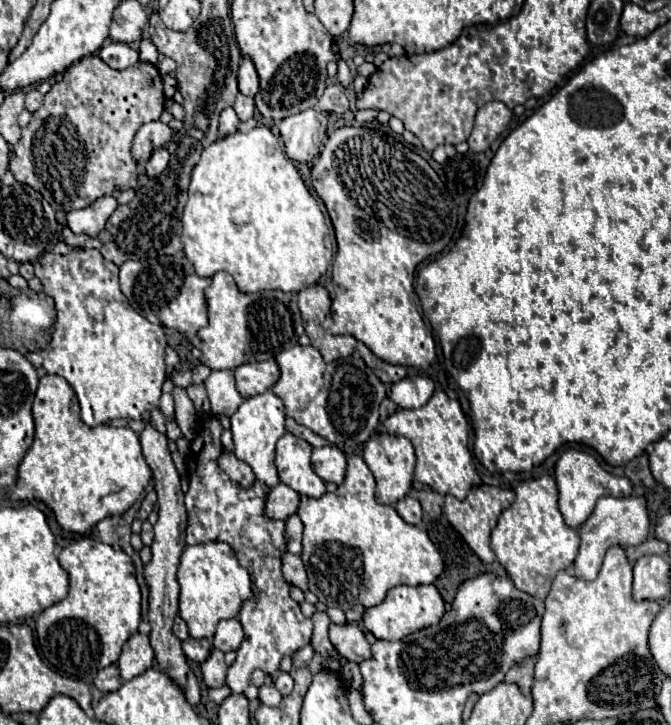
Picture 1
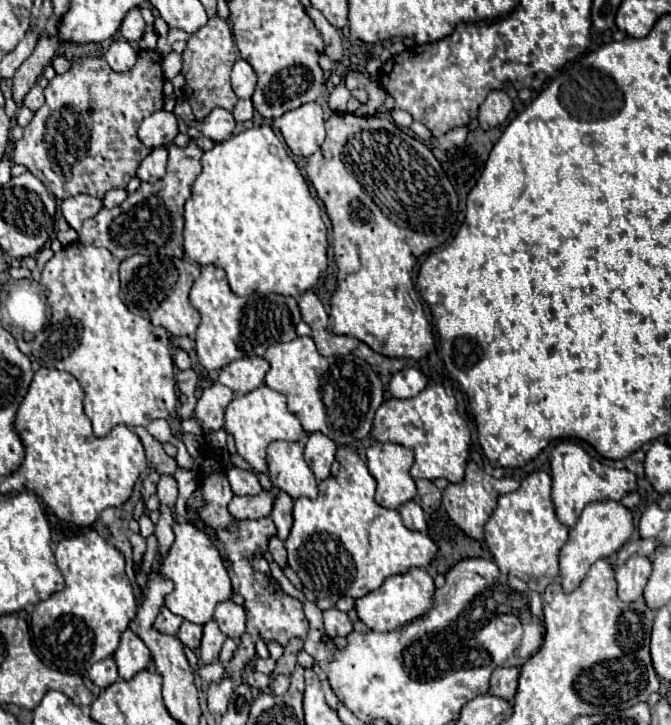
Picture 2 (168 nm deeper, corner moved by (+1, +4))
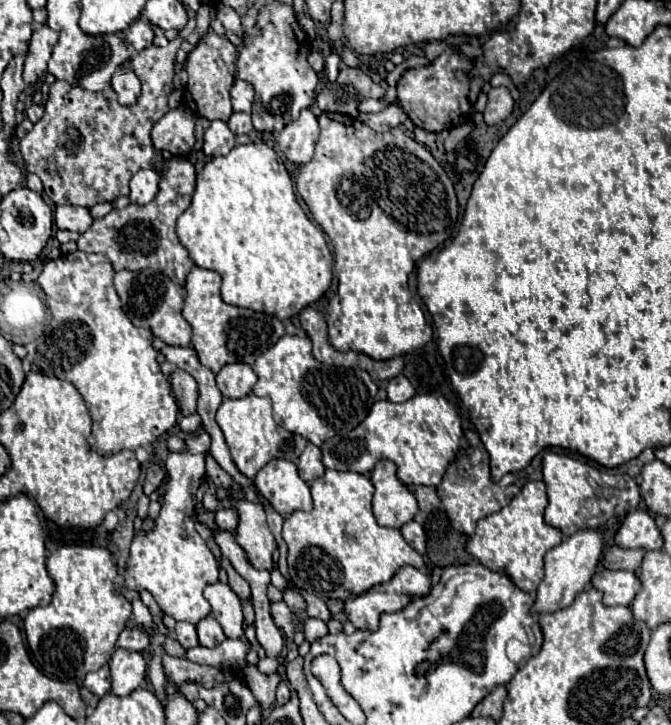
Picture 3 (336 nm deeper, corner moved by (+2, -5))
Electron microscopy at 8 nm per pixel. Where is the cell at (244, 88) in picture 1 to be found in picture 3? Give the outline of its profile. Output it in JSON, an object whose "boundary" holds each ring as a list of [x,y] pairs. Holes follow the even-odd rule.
{"boundary":[[[236,79],[232,89],[230,89],[230,97],[232,97],[232,107],[234,111],[250,111],[252,101],[254,101],[254,87],[250,87],[250,83]]]}

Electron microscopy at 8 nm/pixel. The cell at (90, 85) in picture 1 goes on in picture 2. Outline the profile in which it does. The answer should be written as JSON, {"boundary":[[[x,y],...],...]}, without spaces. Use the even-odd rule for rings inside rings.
{"boundary":[[[153,50],[139,52],[137,64],[129,72],[121,74],[111,70],[99,56],[83,56],[73,60],[71,68],[65,74],[57,74],[45,88],[47,102],[23,128],[23,138],[15,142],[13,162],[23,164],[57,200],[77,194],[103,198],[113,188],[125,188],[135,176],[141,160],[149,154],[149,150],[137,138],[137,128],[143,118],[163,108],[163,82],[161,58]]]}

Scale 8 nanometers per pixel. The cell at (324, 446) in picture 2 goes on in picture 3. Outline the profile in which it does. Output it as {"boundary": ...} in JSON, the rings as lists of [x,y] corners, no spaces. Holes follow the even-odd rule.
{"boundary":[[[312,443],[306,445],[306,449],[304,449],[304,453],[300,455],[300,461],[298,461],[298,473],[306,483],[324,475],[322,453],[318,451],[316,445],[312,445]]]}

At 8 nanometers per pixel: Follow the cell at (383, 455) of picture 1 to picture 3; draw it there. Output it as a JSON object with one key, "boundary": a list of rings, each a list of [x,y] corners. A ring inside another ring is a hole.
{"boundary":[[[378,461],[370,475],[376,493],[372,499],[374,517],[384,527],[400,529],[418,513],[416,497],[398,481],[392,461]]]}

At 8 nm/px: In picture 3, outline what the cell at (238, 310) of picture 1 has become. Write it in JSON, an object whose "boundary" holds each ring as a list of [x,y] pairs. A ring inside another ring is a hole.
{"boundary":[[[192,267],[192,271],[186,277],[184,285],[184,309],[182,315],[192,327],[192,347],[196,349],[196,355],[204,367],[208,367],[212,373],[218,373],[228,363],[248,363],[252,365],[258,355],[262,355],[266,349],[270,349],[282,335],[284,323],[280,319],[274,319],[266,313],[256,313],[242,307],[226,305],[220,299],[220,283],[222,277],[216,271]]]}

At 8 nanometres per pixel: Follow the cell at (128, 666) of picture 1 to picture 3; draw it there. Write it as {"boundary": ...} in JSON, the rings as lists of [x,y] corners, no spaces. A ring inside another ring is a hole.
{"boundary":[[[116,649],[110,659],[110,671],[112,671],[112,693],[130,695],[144,681],[146,661],[138,651]]]}

